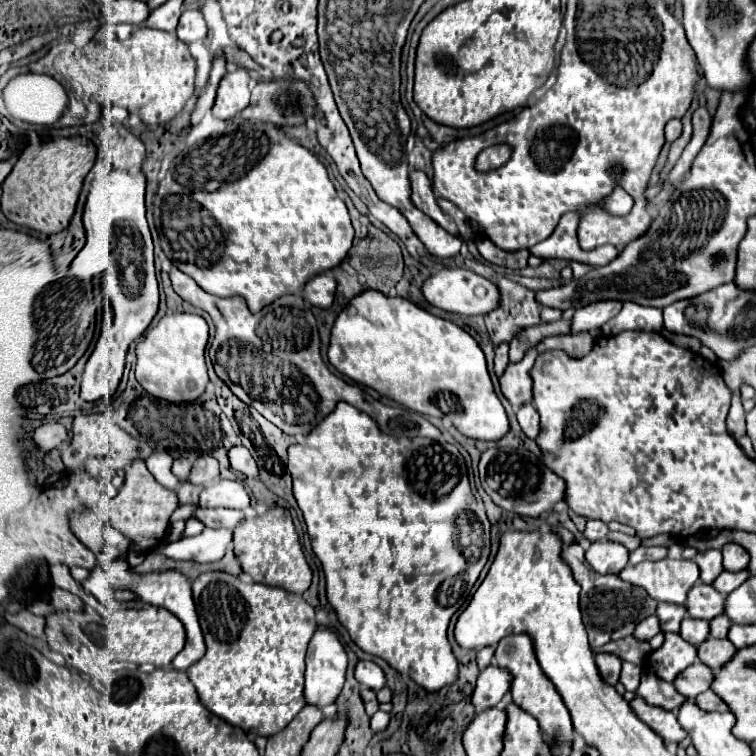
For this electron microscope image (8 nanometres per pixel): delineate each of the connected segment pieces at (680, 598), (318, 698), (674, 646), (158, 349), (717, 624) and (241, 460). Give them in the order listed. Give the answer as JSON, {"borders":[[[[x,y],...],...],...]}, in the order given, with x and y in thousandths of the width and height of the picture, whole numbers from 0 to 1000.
{"borders":[[[[873,739],[873,742],[852,742],[839,750],[825,750],[817,763],[841,776],[854,779],[854,784],[868,795],[884,795],[902,800],[907,795],[907,784],[923,769],[923,750],[918,742],[905,739]]],[[[421,827],[410,851],[407,851],[407,864],[405,864],[405,911],[402,911],[405,930],[418,933],[423,938],[439,933],[444,919],[450,917],[450,911],[455,906],[458,880],[460,880],[458,861],[450,853],[442,835],[437,835],[434,827]]],[[[881,837],[876,856],[854,869],[852,882],[857,888],[865,888],[868,896],[873,896],[876,901],[892,901],[897,890],[902,890],[907,882],[918,877],[918,872],[918,853],[907,851],[897,837]]],[[[228,414],[217,417],[206,433],[196,435],[180,456],[180,501],[198,524],[220,533],[251,533],[262,528],[275,509],[270,464],[275,454],[275,427],[265,417]]],[[[950,813],[947,819],[939,821],[939,843],[944,843],[944,845],[960,845],[963,829],[966,829],[963,816],[960,813]]],[[[320,589],[317,591],[307,591],[304,599],[302,599],[302,604],[304,604],[304,615],[312,623],[317,623],[317,626],[323,626],[328,631],[339,631],[341,628],[339,610],[336,610],[336,604],[331,602],[331,597],[325,591],[320,591]]]]}

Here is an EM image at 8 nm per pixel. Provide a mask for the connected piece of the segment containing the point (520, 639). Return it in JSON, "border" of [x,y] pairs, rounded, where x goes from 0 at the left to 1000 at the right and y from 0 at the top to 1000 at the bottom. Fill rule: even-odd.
{"border":[[[698,840],[667,843],[656,856],[653,877],[661,880],[661,882],[669,882],[680,893],[677,911],[675,911],[675,917],[680,922],[680,930],[688,938],[693,938],[696,943],[701,943],[704,948],[712,951],[720,975],[733,980],[735,988],[757,988],[757,983],[759,983],[759,962],[757,962],[754,943],[751,943],[746,927],[741,925],[741,917],[730,906],[730,901],[717,890],[712,874],[709,874],[706,858],[704,858],[704,848],[698,845]]]}

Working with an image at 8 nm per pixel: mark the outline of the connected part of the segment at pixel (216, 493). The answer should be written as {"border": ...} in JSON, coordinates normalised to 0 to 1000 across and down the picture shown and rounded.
{"border":[[[291,634],[280,642],[275,642],[265,652],[265,671],[299,671],[299,673],[328,673],[331,657],[325,647],[315,636]]]}

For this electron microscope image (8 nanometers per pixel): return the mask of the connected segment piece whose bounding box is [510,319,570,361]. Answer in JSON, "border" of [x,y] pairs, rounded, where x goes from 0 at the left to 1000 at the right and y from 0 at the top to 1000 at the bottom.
{"border":[[[749,422],[696,433],[693,438],[683,440],[683,446],[675,451],[675,478],[688,478],[693,472],[693,464],[706,459],[714,448],[720,448],[725,443],[743,443],[751,438],[754,438],[754,425],[749,425]]]}

